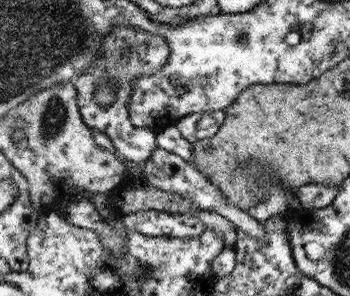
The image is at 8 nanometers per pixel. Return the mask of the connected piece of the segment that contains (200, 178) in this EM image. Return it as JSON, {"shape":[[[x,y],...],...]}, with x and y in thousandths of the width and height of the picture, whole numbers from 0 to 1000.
{"shape":[[[463,500],[434,510],[434,524],[411,551],[411,591],[420,591],[420,611],[431,632],[446,632],[451,642],[480,645],[537,672],[569,709],[597,709],[640,733],[649,747],[663,747],[677,764],[677,774],[709,784],[709,794],[726,797],[740,814],[760,807],[754,770],[737,753],[737,743],[660,693],[626,632],[603,618],[583,581],[554,568],[546,547],[534,547],[511,524]]]}

